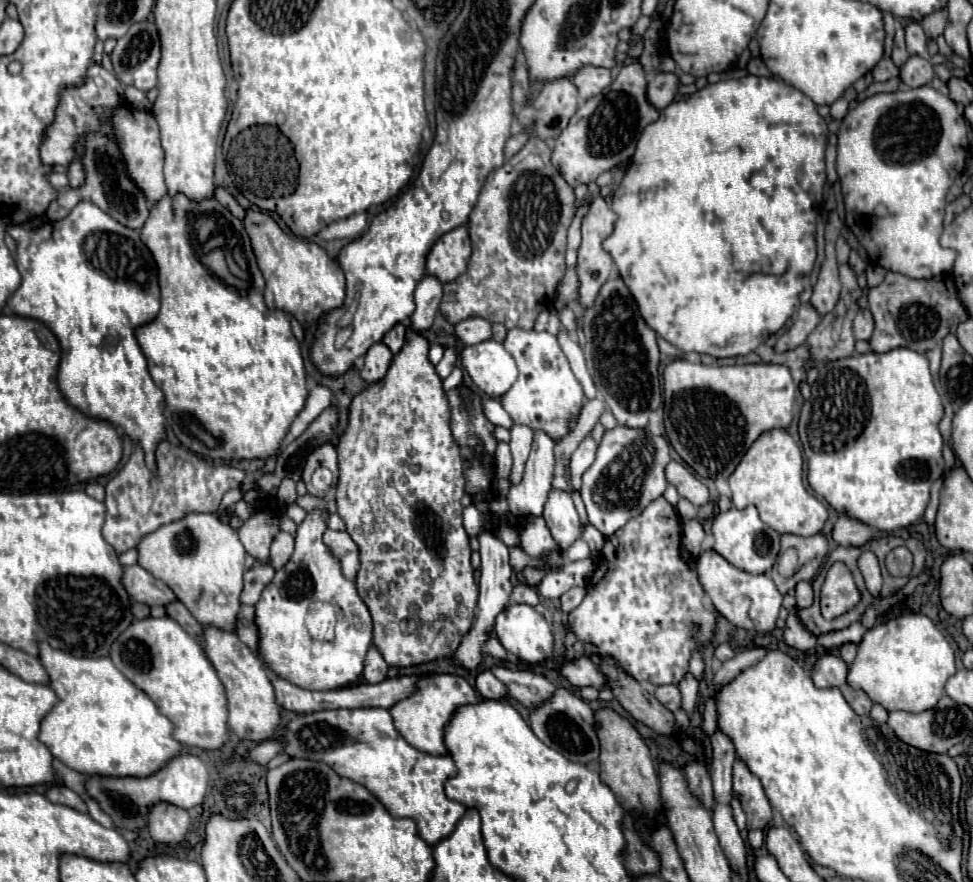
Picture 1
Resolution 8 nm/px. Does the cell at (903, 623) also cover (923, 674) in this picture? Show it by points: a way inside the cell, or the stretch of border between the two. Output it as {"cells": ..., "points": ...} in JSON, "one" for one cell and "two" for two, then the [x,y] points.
{"cells":"one","points":[[925,662]]}

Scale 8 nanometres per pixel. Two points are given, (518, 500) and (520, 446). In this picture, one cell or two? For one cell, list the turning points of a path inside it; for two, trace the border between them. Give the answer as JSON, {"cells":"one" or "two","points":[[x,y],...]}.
{"cells":"two","points":[[512,486],[518,485],[521,482],[522,472],[524,472],[524,468],[527,459],[529,458],[529,453],[531,450],[533,431]]}

